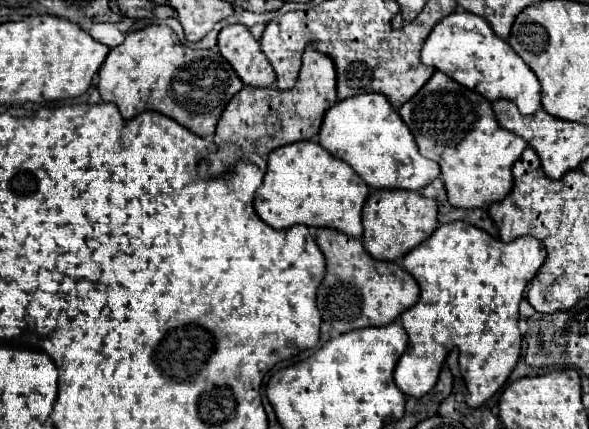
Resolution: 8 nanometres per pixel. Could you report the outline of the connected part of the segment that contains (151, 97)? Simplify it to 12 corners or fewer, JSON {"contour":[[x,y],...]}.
{"contour":[[169,26],[129,32],[99,70],[127,120],[155,110],[211,138],[243,82]]}

